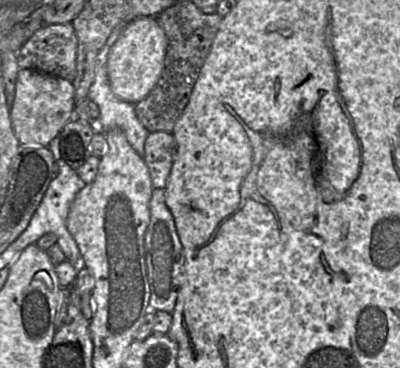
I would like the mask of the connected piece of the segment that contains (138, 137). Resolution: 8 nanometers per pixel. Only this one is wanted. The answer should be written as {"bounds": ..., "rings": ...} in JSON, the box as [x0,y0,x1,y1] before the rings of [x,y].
{"bounds":[87,22,149,159],"rings":[[[121,22],[113,30],[111,35],[107,39],[105,45],[97,54],[94,80],[89,87],[87,98],[89,98],[92,102],[94,102],[99,108],[99,118],[96,123],[93,123],[97,125],[98,130],[101,130],[105,133],[111,129],[115,129],[115,128],[121,129],[124,132],[132,148],[137,152],[137,154],[140,157],[144,159],[145,156],[144,145],[149,132],[139,122],[135,113],[135,105],[123,101],[114,95],[114,93],[111,90],[109,78],[107,74],[107,59],[108,59],[109,51],[126,25],[127,25],[126,22]]]}

